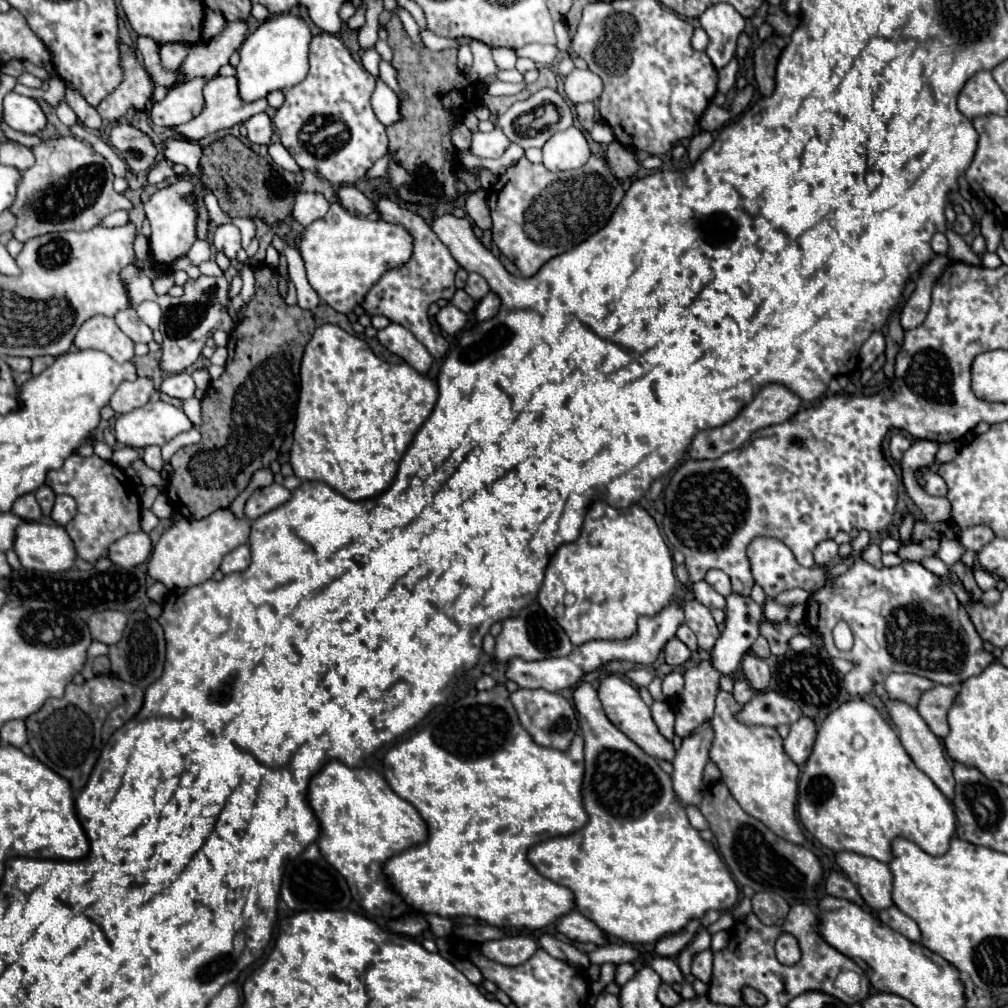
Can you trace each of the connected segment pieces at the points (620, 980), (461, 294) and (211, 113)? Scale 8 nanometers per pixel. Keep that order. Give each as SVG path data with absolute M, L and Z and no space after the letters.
M618 964L618 970L616 970L616 984L626 984L632 976L636 974L634 966L632 964Z
M456 290L456 294L454 294L454 298L450 300L456 308L460 308L462 312L472 312L474 310L474 306L476 306L476 302L464 292L464 290Z
M216 76L212 78L206 86L204 86L204 98L206 98L206 106L204 110L192 118L190 122L182 124L182 126L176 126L174 130L182 136L182 138L188 138L188 140L202 140L204 136L208 134L214 134L218 130L226 130L234 124L242 124L246 122L250 116L258 114L258 112L264 112L268 108L268 102L266 100L254 100L252 104L244 104L244 100L240 100L238 96L238 84L236 84L236 76Z

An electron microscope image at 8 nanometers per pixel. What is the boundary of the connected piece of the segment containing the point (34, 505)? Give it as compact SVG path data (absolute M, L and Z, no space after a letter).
M24 494L20 496L14 506L12 506L12 512L28 522L38 522L42 520L42 510L40 510L40 504L36 502L34 494Z

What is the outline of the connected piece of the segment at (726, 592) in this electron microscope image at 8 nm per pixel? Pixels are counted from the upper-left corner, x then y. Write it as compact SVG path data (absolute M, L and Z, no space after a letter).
M710 570L704 580L706 580L716 592L720 592L722 596L730 596L732 588L730 588L730 578L728 578L726 572L722 572L722 570Z

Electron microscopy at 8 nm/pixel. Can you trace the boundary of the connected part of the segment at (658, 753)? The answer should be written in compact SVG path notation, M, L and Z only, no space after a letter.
M608 676L602 680L600 688L598 688L598 696L602 702L602 708L606 710L608 718L612 720L612 724L616 728L620 728L632 742L636 742L644 752L648 752L652 758L658 760L668 760L672 762L676 756L676 748L672 744L672 740L664 740L664 736L660 736L652 716L650 716L650 708L642 702L638 690L634 686L630 686L628 682L624 682L620 676Z

